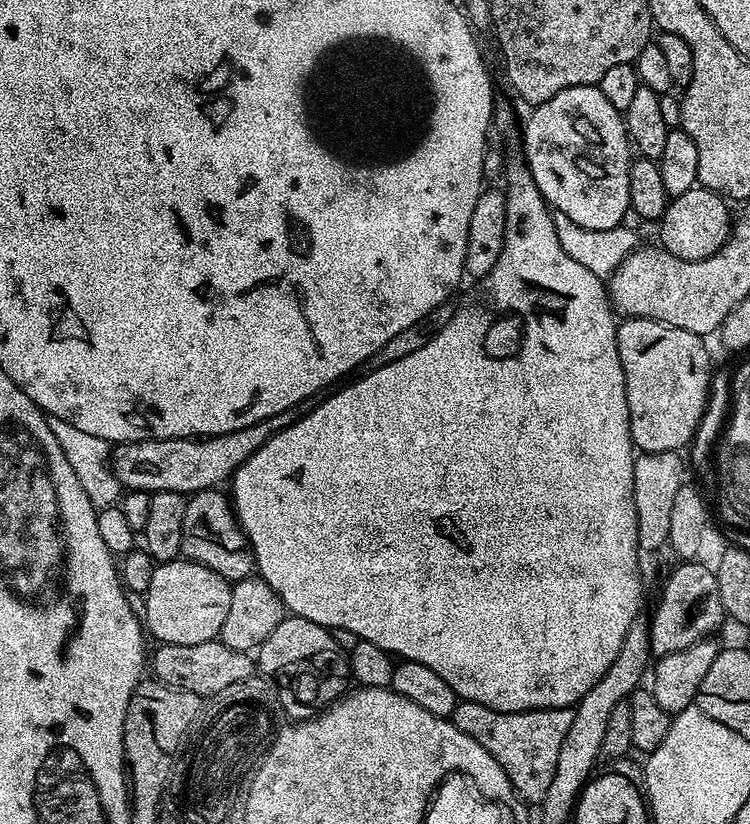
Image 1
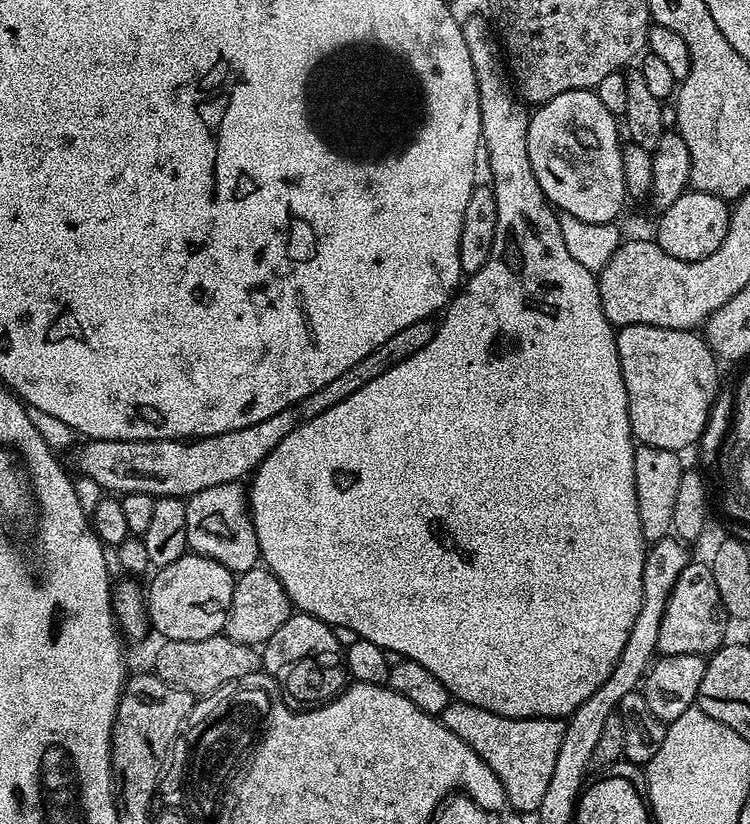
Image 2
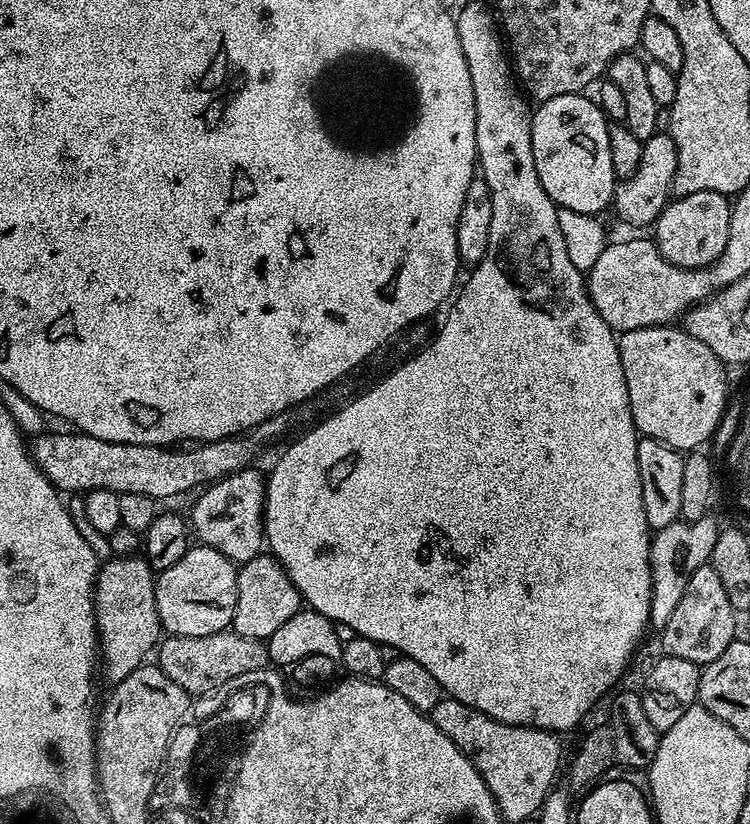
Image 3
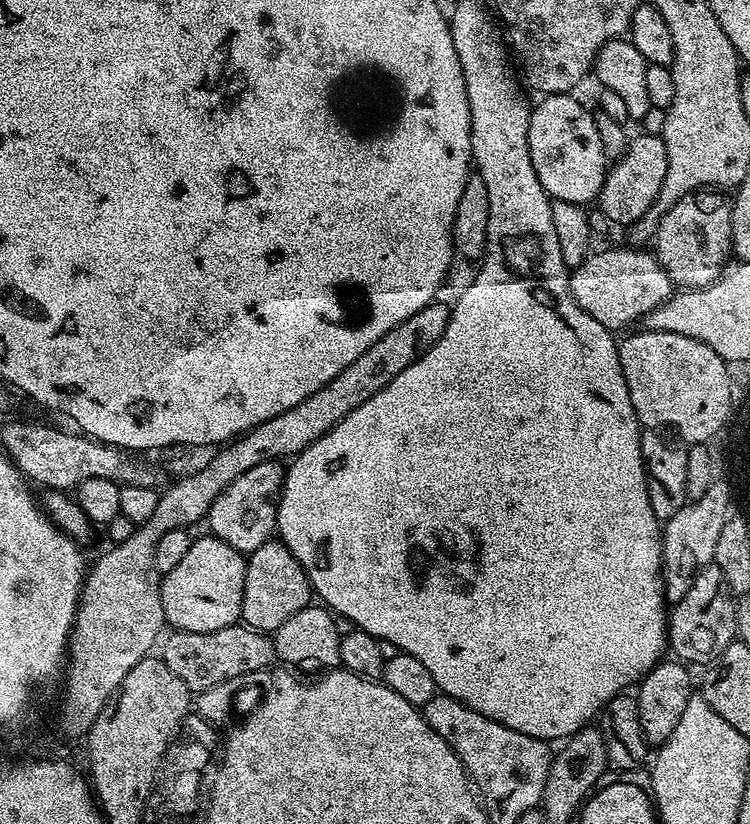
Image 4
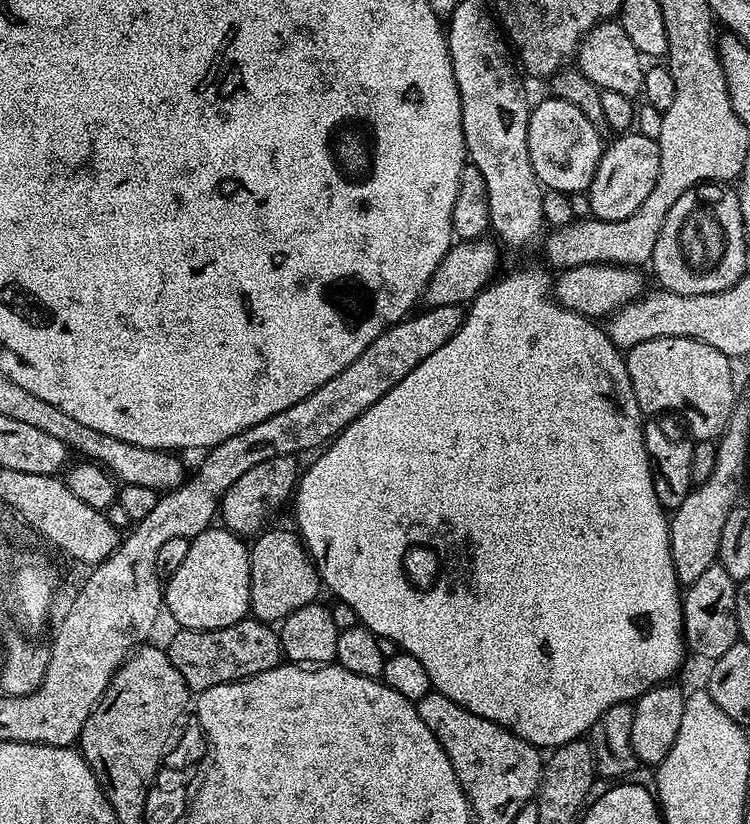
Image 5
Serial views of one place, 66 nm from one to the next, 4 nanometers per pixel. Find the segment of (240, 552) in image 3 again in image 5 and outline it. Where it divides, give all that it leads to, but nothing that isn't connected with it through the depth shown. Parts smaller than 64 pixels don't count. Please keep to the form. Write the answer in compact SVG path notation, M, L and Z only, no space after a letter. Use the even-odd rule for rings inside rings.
M296 456L266 458L266 462L246 470L246 474L242 474L242 478L238 478L238 482L234 482L234 486L230 486L230 490L226 490L226 494L220 500L218 516L223 527L241 538L252 538L265 531L269 523L267 520L287 500L289 503L290 497L296 491L296 482L302 471L301 465L296 465L296 462Z

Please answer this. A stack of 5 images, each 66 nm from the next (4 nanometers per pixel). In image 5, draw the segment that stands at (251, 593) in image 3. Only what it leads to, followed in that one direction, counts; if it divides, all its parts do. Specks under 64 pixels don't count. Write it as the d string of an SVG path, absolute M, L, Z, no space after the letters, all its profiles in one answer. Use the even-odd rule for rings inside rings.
M269 527L259 533L251 541L250 551L250 586L252 587L252 607L251 615L257 620L262 620L266 624L275 625L283 621L285 616L290 615L294 610L298 610L307 604L317 603L319 592L322 592L322 581L316 572L316 563L312 561L308 554L308 549L304 546L304 541L300 539L295 531L283 532L280 528Z

